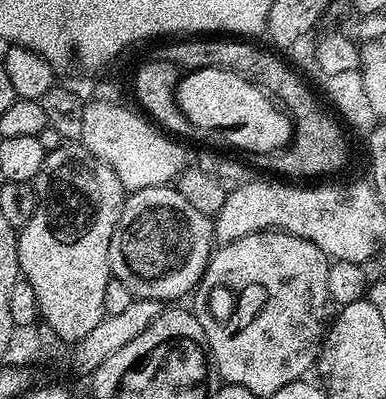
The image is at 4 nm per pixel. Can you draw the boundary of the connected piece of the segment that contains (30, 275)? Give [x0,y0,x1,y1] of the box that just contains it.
[18,142,125,342]

